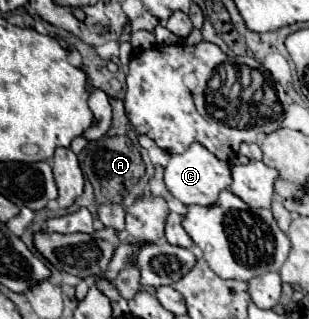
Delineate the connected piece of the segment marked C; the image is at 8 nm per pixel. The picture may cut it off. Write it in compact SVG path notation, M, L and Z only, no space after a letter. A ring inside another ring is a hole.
M191 144L183 154L171 156L169 164L165 166L165 186L171 192L173 198L183 202L185 206L197 204L197 206L211 206L215 204L215 198L221 190L229 188L231 184L231 170L227 162L215 158L205 146Z

